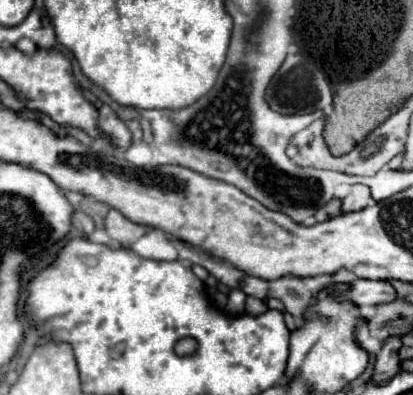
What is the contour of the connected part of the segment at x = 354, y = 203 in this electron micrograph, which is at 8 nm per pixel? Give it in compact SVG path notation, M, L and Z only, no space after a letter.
M362 184L352 186L352 192L342 200L342 212L358 212L366 206L370 206L370 190Z

